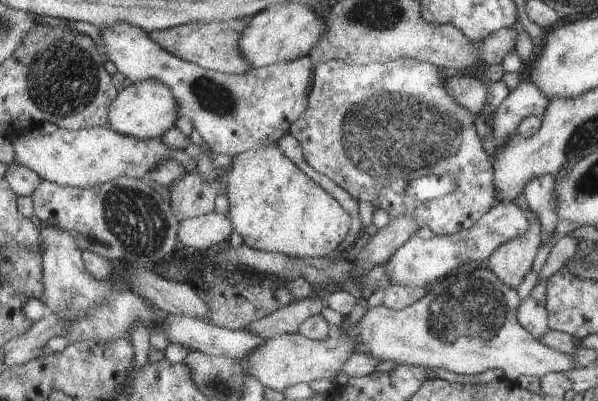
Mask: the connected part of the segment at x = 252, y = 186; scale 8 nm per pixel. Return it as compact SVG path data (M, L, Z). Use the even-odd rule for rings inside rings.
M276 144L242 151L232 157L229 167L221 172L226 174L225 196L229 203L227 215L232 230L241 236L249 248L288 257L321 258L332 253L347 236L349 213L318 183L303 174L300 168L284 157Z

